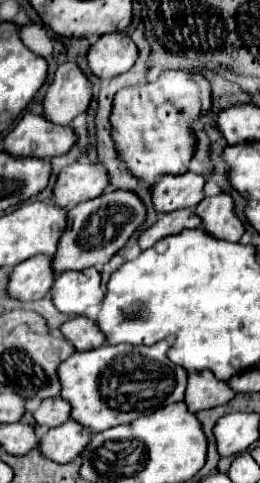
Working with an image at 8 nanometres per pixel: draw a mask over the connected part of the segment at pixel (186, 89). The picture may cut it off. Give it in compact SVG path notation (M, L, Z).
M164 71L154 83L118 91L112 103L110 131L120 161L148 185L154 185L160 175L186 173L194 155L190 123L206 115L210 103L210 83L202 75L186 71Z

